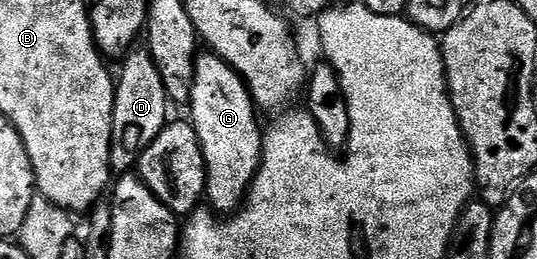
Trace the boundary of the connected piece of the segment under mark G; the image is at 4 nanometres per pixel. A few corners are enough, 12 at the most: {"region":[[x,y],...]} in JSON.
{"region":[[197,55],[190,123],[217,213],[243,204],[264,151],[258,109],[221,56]]}

